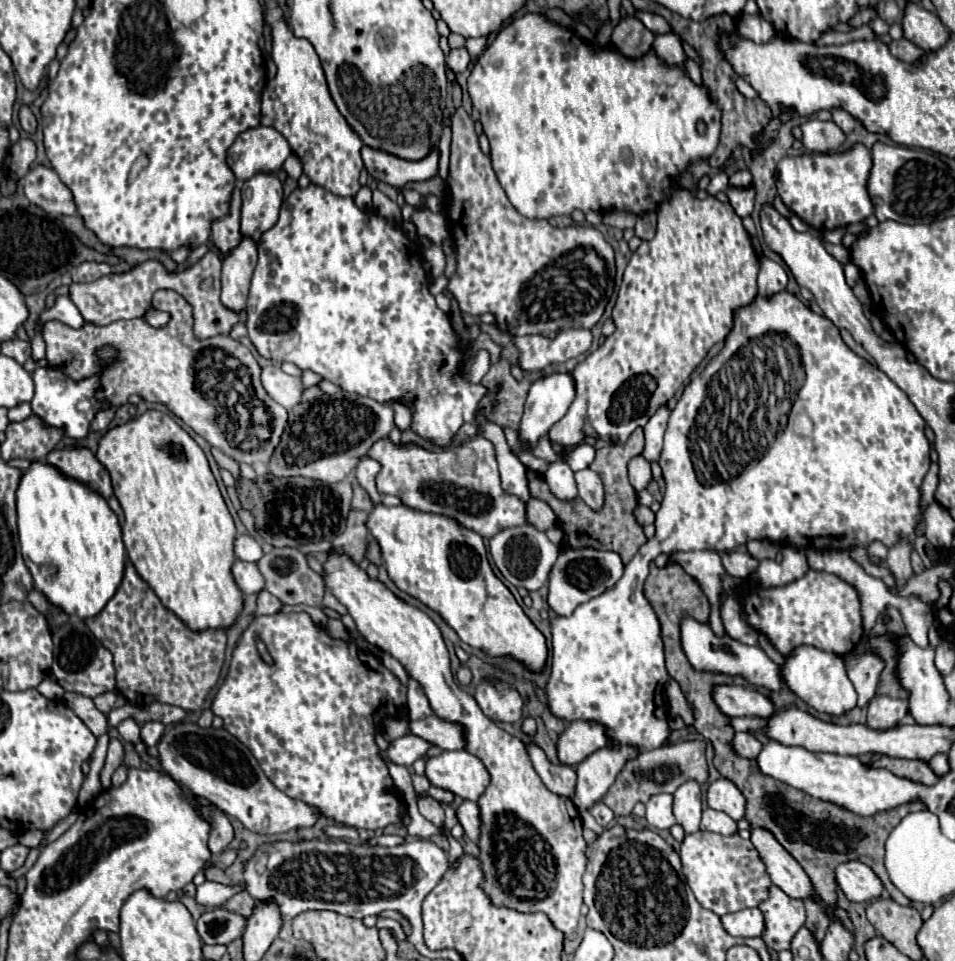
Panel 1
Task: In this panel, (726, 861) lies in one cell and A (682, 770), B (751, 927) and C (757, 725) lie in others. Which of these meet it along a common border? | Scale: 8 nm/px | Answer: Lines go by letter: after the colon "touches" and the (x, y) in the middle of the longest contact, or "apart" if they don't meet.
A: apart
B: touches (738, 911)
C: apart

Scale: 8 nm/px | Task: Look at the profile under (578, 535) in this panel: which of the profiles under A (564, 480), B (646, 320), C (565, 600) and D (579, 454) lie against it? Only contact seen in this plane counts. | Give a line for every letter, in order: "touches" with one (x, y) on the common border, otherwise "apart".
A: touches (553, 492)
B: touches (627, 438)
C: touches (597, 549)
D: touches (593, 458)

